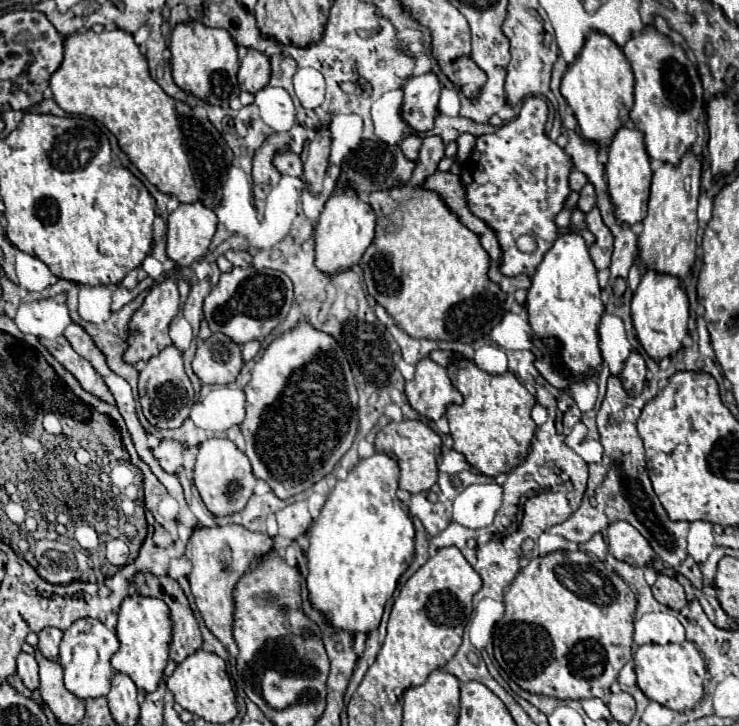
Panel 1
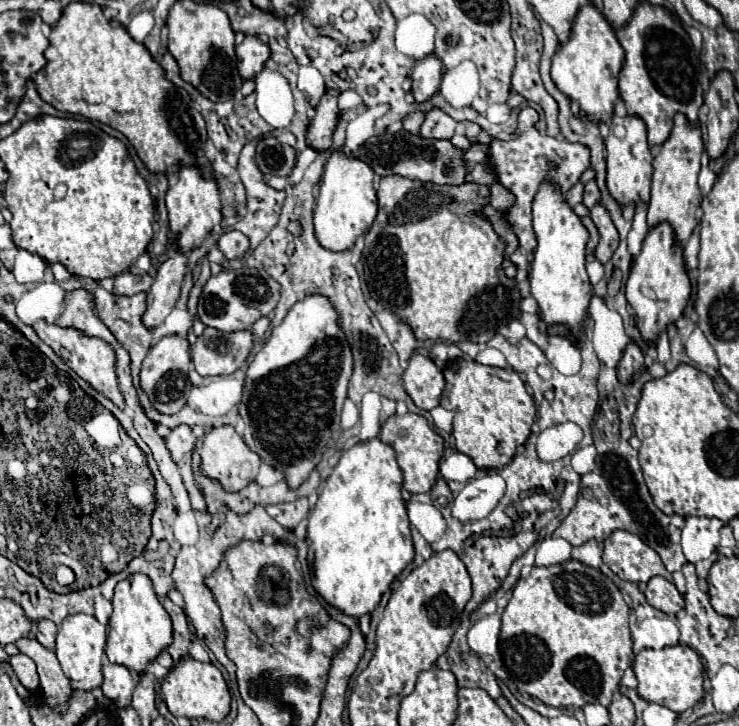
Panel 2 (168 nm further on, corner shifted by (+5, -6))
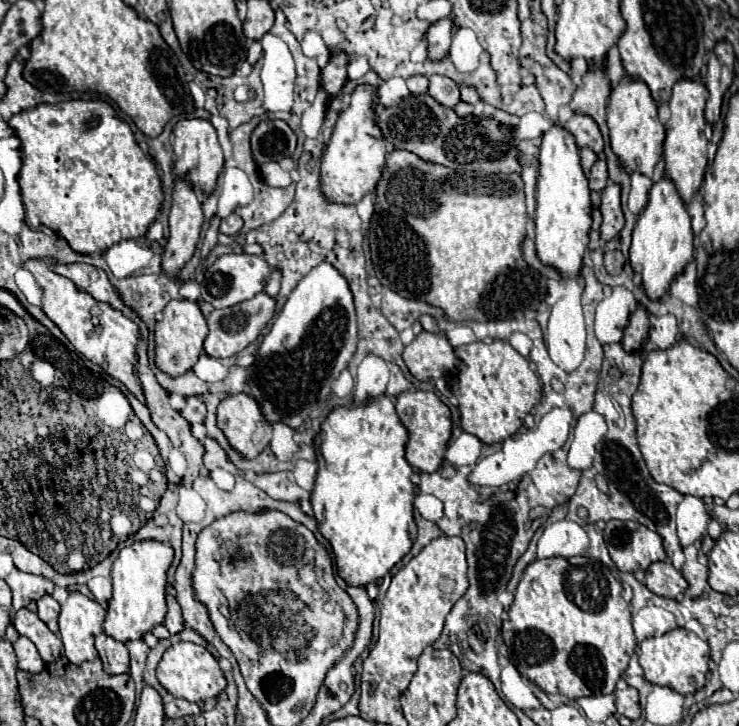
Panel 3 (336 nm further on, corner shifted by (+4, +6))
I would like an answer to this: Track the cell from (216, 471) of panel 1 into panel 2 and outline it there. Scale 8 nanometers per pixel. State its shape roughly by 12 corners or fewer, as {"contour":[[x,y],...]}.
{"contour":[[232,426],[212,428],[202,472],[226,490],[256,478],[260,456]]}

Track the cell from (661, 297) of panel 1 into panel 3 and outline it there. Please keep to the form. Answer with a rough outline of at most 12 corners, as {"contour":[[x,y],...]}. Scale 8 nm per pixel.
{"contour":[[667,178],[633,230],[633,272],[661,300],[693,260],[691,218]]}

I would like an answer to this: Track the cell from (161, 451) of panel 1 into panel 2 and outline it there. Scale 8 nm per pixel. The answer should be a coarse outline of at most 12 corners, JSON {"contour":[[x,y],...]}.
{"contour":[[180,424],[166,438],[170,454],[180,462],[194,450],[196,436]]}

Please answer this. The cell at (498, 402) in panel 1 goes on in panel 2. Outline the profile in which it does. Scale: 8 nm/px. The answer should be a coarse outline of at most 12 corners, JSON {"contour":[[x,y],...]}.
{"contour":[[430,356],[446,378],[456,450],[506,466],[530,436],[534,400],[512,368]]}

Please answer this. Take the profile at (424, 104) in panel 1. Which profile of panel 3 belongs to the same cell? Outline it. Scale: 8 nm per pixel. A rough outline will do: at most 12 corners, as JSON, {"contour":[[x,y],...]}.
{"contour":[[451,16],[429,28],[429,58],[439,62],[453,40]]}

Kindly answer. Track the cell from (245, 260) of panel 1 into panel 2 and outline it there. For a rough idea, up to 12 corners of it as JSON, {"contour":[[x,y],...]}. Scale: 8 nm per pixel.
{"contour":[[238,230],[220,236],[218,246],[228,260],[248,252],[248,238]]}

